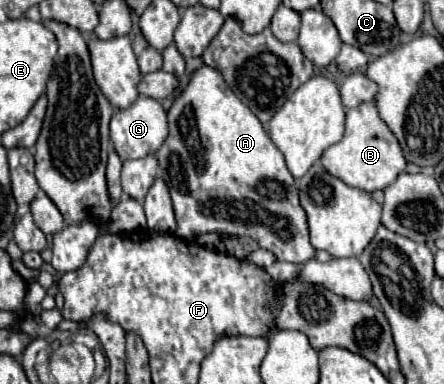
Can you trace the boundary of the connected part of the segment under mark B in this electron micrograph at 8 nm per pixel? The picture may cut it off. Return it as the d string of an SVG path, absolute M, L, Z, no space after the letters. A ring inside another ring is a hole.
M362 102L360 106L350 108L346 112L344 138L338 144L326 148L320 162L326 172L340 178L348 186L360 188L364 192L384 190L390 182L394 182L394 178L398 178L400 172L406 170L402 148L398 146L398 140L394 138L390 128L378 116L374 102Z

